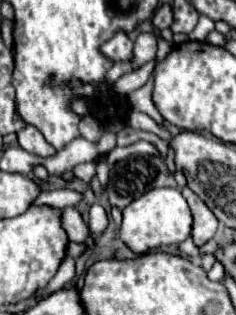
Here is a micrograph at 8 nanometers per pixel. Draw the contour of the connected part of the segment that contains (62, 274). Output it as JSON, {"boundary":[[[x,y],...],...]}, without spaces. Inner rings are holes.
{"boundary":[[[66,258],[66,260],[60,264],[56,276],[50,280],[50,284],[48,284],[44,290],[36,292],[34,298],[44,298],[44,296],[60,290],[60,288],[62,288],[64,284],[68,284],[72,278],[74,278],[74,260],[72,260],[72,258]]]}

